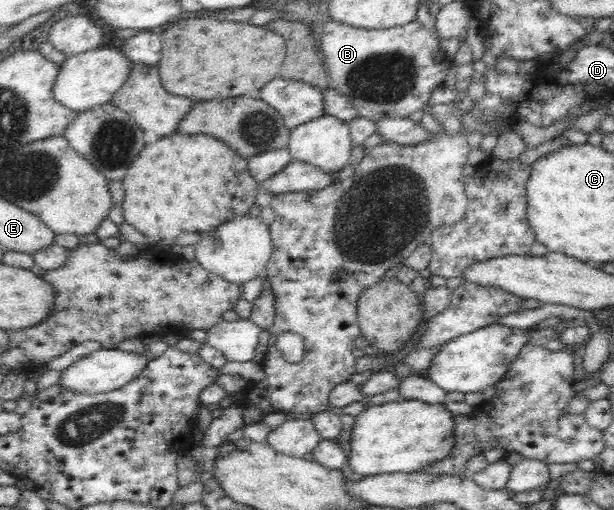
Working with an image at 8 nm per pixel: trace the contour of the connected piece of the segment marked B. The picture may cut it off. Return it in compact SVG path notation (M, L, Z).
M331 20L324 24L321 34L321 54L324 58L330 87L346 96L359 116L376 122L383 117L408 118L428 104L432 92L443 86L448 75L449 57L442 50L439 39L417 20L404 26L367 30L354 28Z

